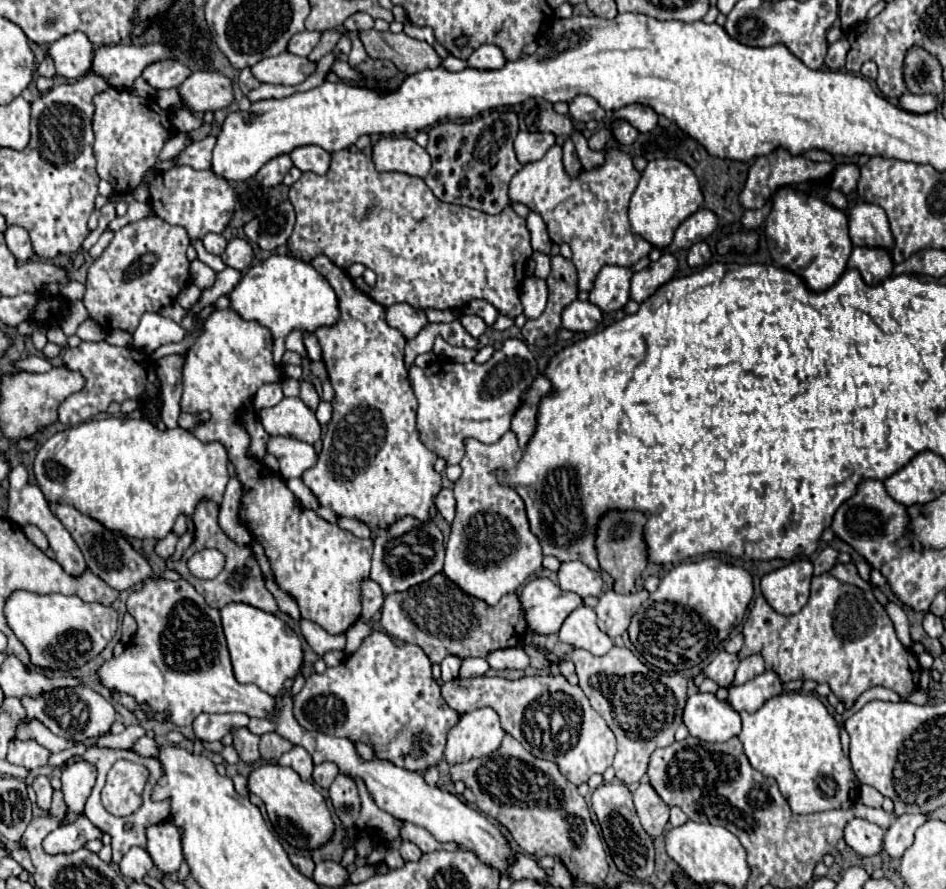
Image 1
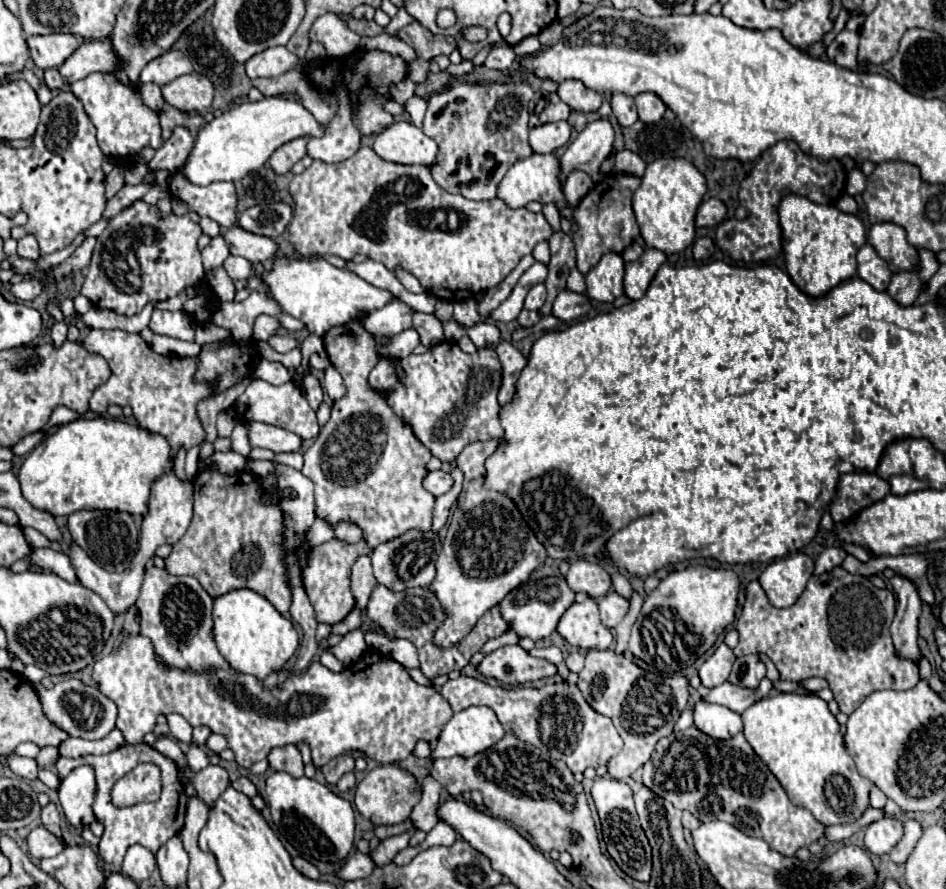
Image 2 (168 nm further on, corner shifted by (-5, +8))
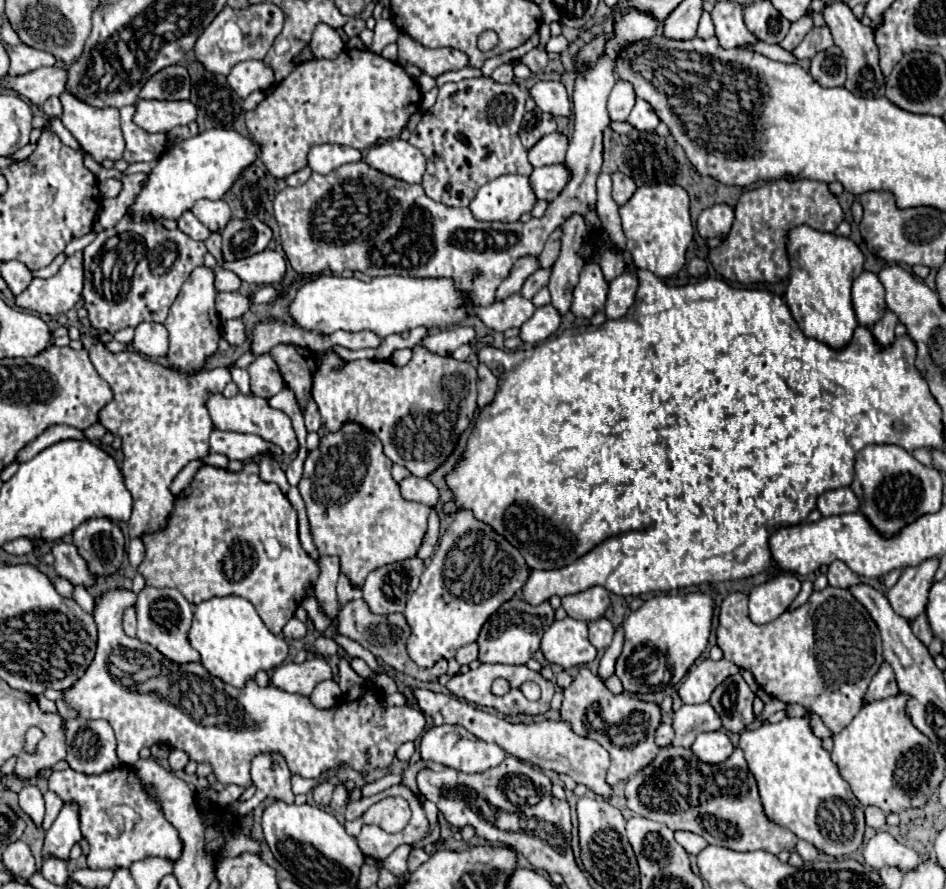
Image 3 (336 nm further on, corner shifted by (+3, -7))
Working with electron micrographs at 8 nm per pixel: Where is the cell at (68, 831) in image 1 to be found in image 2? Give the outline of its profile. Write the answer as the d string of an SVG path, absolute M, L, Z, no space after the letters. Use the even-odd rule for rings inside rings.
M36 827L28 835L28 849L30 849L30 855L36 859L56 857L58 853L64 851L64 847L66 845L58 837L54 837L46 827Z

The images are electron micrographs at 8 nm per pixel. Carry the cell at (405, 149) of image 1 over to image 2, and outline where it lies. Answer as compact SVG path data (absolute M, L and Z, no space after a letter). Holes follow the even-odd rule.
M396 121L388 125L374 141L378 157L390 163L404 165L432 165L438 153L438 145L426 137L416 125Z

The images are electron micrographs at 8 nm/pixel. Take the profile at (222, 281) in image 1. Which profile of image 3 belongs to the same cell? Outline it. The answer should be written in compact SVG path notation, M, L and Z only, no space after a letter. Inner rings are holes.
M226 268L216 270L216 290L218 292L236 292L240 284L242 280L232 270L226 270Z

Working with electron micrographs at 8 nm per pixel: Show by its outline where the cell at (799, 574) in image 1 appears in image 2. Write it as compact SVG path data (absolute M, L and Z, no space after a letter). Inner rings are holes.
M796 553L770 563L758 581L774 607L790 607L806 589L812 573L814 561L806 553Z

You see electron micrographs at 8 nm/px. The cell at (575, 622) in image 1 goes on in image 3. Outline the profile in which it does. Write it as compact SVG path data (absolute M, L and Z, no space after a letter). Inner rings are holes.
M564 618L560 622L554 622L542 636L542 644L540 650L544 654L544 658L550 664L560 664L562 668L570 668L570 666L582 666L588 664L596 658L596 648L590 644L588 640L588 624L582 620L574 620L574 618Z

